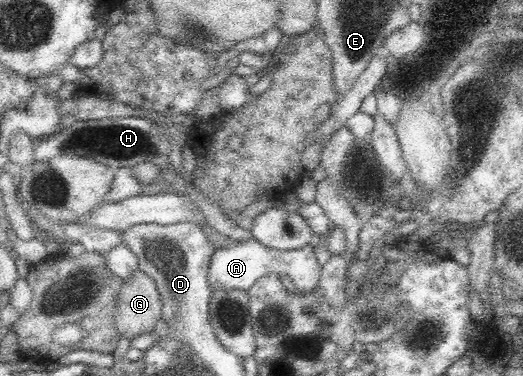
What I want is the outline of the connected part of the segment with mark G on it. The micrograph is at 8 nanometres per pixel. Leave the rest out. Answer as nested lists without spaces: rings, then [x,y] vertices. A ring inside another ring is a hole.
[[[140,270],[123,280],[114,313],[118,335],[129,340],[150,333],[161,323],[162,300],[154,280]]]

